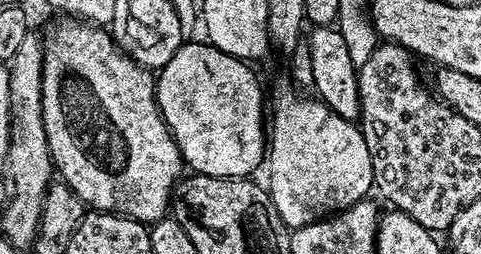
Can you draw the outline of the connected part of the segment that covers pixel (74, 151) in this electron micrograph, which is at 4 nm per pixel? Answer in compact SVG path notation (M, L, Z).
M75 17L61 20L42 35L42 113L53 168L62 182L84 202L85 208L125 215L145 225L157 223L169 214L186 164L175 137L160 115L153 72L133 61L103 26Z

